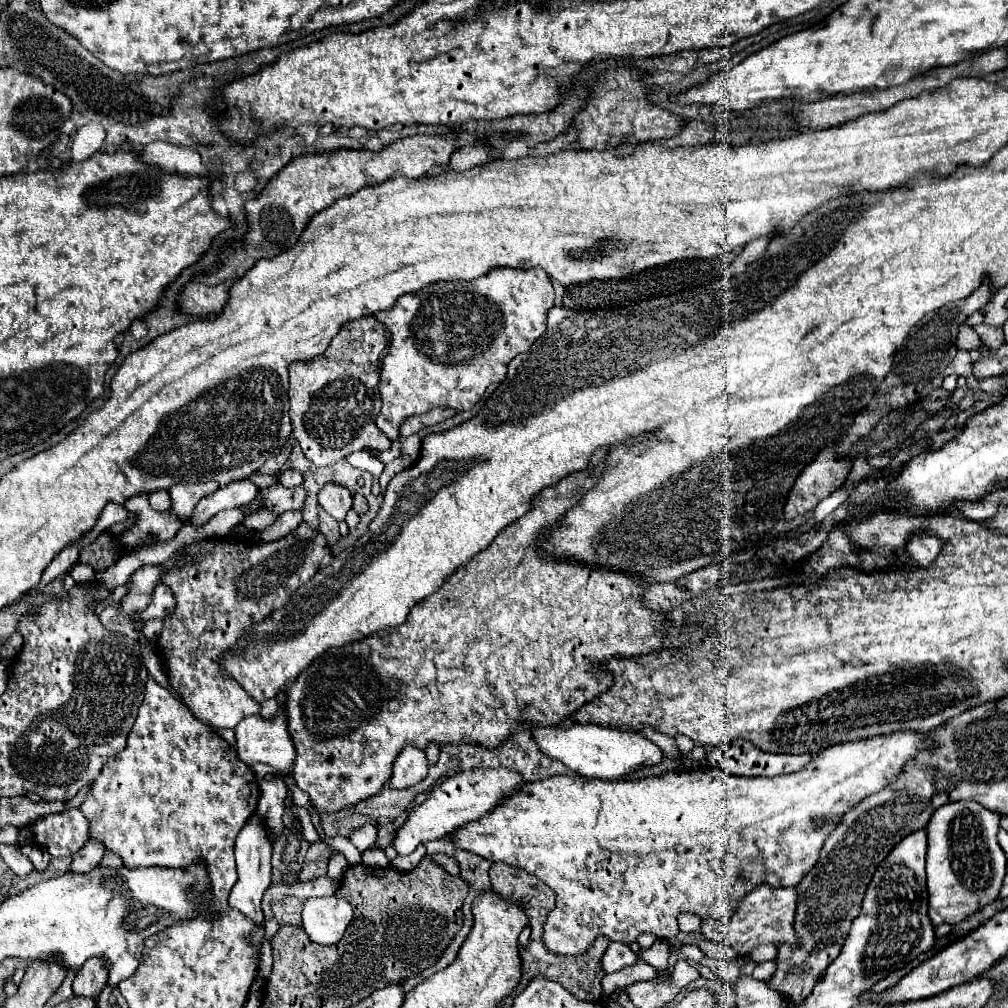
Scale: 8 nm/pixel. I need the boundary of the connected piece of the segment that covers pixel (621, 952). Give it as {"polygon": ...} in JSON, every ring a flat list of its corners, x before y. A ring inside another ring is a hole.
{"polygon":[[612,942,606,952,602,954,600,966,604,972,618,972,626,966,632,966,638,960,638,956,622,942]]}

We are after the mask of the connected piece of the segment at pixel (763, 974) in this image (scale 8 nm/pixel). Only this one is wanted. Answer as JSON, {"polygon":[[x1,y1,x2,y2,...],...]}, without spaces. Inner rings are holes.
{"polygon":[[762,962,762,964,756,964,752,976,758,978,758,980,768,980,774,972,776,972,776,964,774,962]]}

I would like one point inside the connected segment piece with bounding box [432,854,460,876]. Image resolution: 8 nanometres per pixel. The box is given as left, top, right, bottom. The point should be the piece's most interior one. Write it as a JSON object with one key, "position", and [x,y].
{"position":[450,865]}

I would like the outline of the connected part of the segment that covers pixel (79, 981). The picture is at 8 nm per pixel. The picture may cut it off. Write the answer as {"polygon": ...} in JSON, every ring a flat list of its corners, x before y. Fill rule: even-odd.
{"polygon":[[90,958,86,964,76,972,72,990,76,996,92,996,96,998,108,980,108,966,102,958]]}

